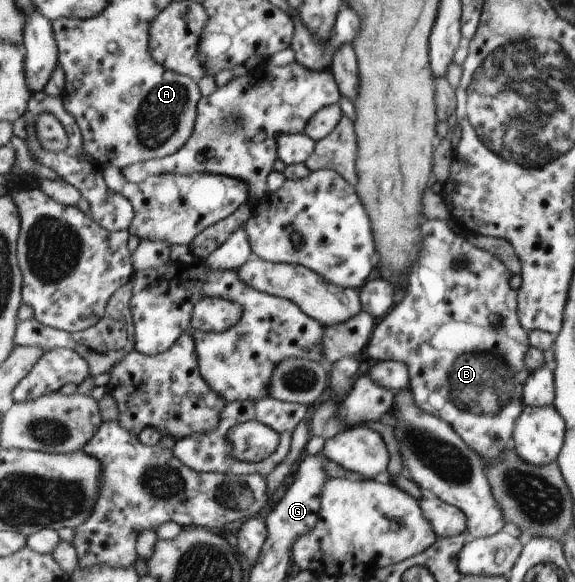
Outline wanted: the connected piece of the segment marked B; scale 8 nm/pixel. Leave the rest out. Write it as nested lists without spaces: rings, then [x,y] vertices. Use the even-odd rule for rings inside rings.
[[[430,220],[424,223],[422,227],[422,233],[426,235],[424,243],[422,243],[422,259],[418,261],[418,267],[414,267],[412,275],[410,275],[410,287],[408,287],[408,293],[404,297],[404,301],[385,318],[378,323],[374,328],[374,335],[367,343],[365,349],[370,359],[374,359],[376,362],[381,361],[404,361],[410,369],[410,375],[412,375],[412,387],[414,387],[414,395],[418,395],[415,399],[418,399],[422,403],[422,409],[424,411],[430,411],[430,414],[438,416],[443,420],[446,420],[450,425],[453,425],[454,429],[462,435],[462,439],[466,439],[466,443],[470,447],[473,447],[484,460],[493,459],[499,456],[499,453],[510,447],[510,439],[512,428],[514,427],[514,421],[520,415],[522,411],[522,403],[520,403],[520,389],[524,389],[522,383],[525,383],[525,379],[528,377],[529,372],[525,368],[523,357],[528,349],[529,340],[528,333],[519,323],[517,318],[517,290],[514,289],[514,271],[510,271],[510,267],[506,267],[506,263],[502,263],[502,259],[498,259],[498,255],[492,255],[486,251],[486,249],[475,247],[467,241],[464,235],[456,234],[451,228],[451,223],[442,220]]]

